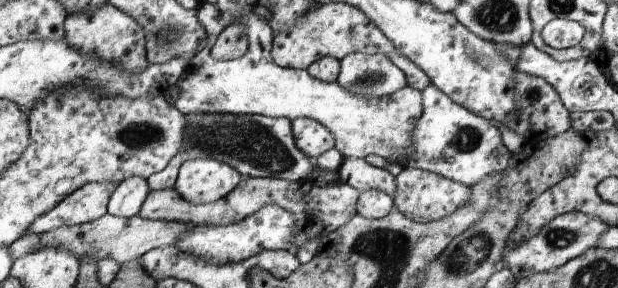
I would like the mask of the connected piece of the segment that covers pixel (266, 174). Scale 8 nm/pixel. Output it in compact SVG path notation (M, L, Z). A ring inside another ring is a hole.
M195 112L184 115L188 129L184 133L181 150L162 171L149 175L150 190L170 189L175 184L180 163L198 158L214 158L228 164L249 178L278 178L289 182L312 178L314 160L306 157L293 139L291 120L271 118L258 114L232 115L223 113Z

